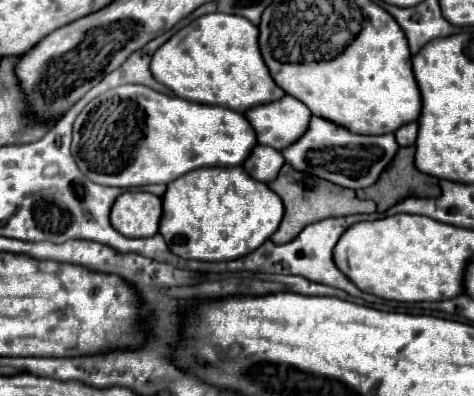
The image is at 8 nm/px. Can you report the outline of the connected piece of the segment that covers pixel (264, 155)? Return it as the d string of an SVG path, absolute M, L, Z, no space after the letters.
M257 145L253 149L253 153L249 155L249 159L243 163L243 169L253 179L257 179L261 183L271 183L271 181L275 181L283 163L285 163L285 159L281 157L281 153L277 149Z

